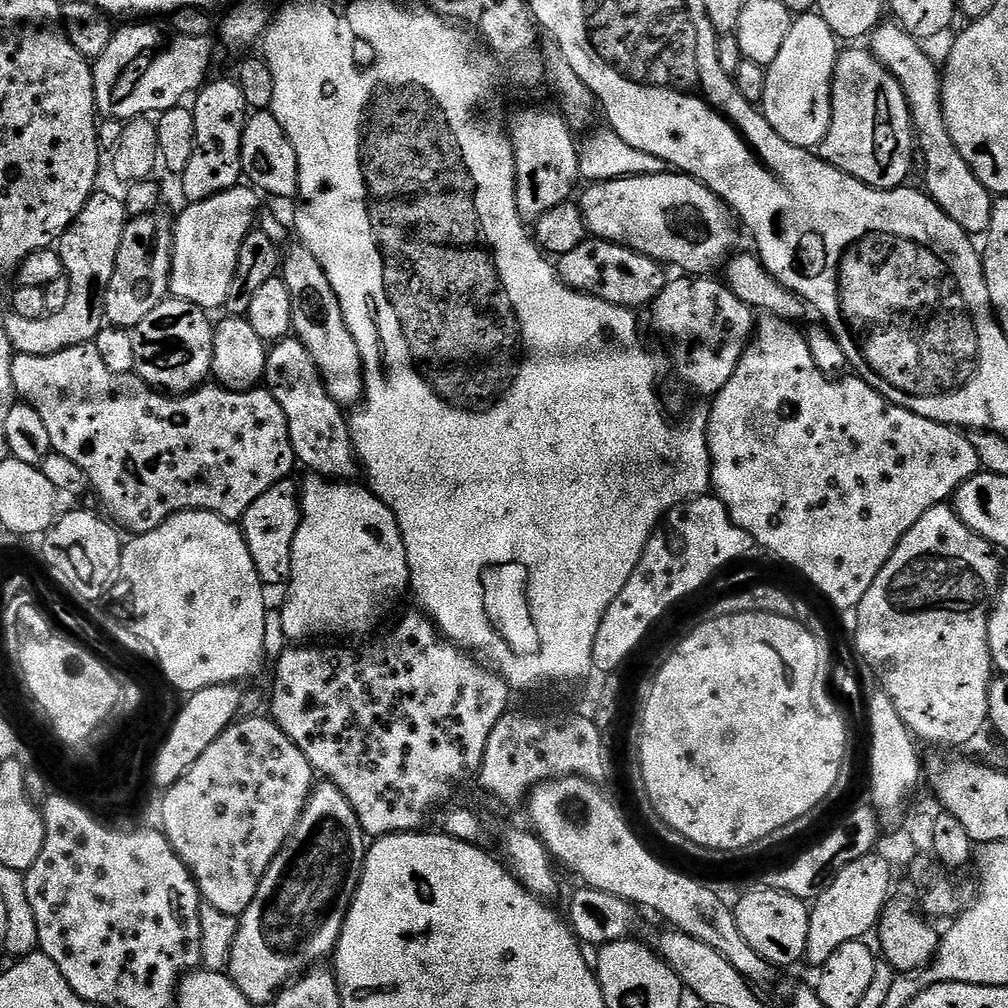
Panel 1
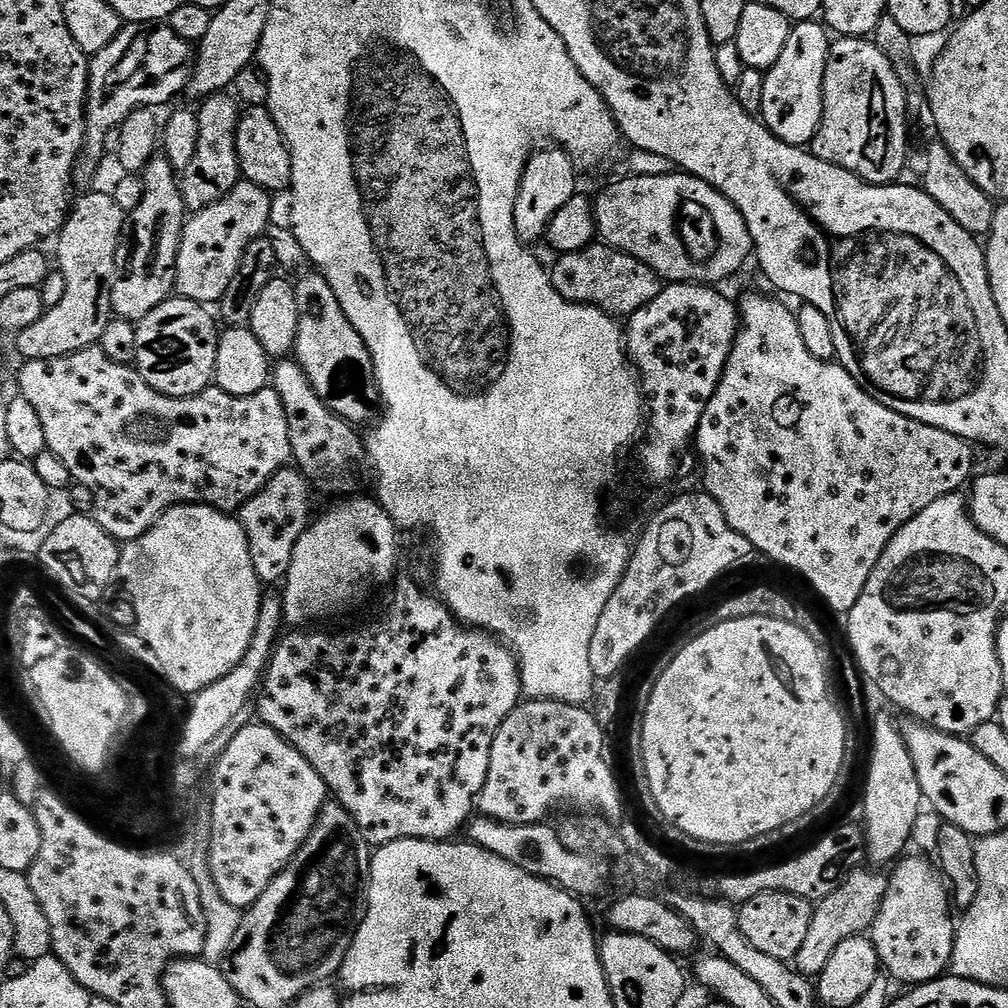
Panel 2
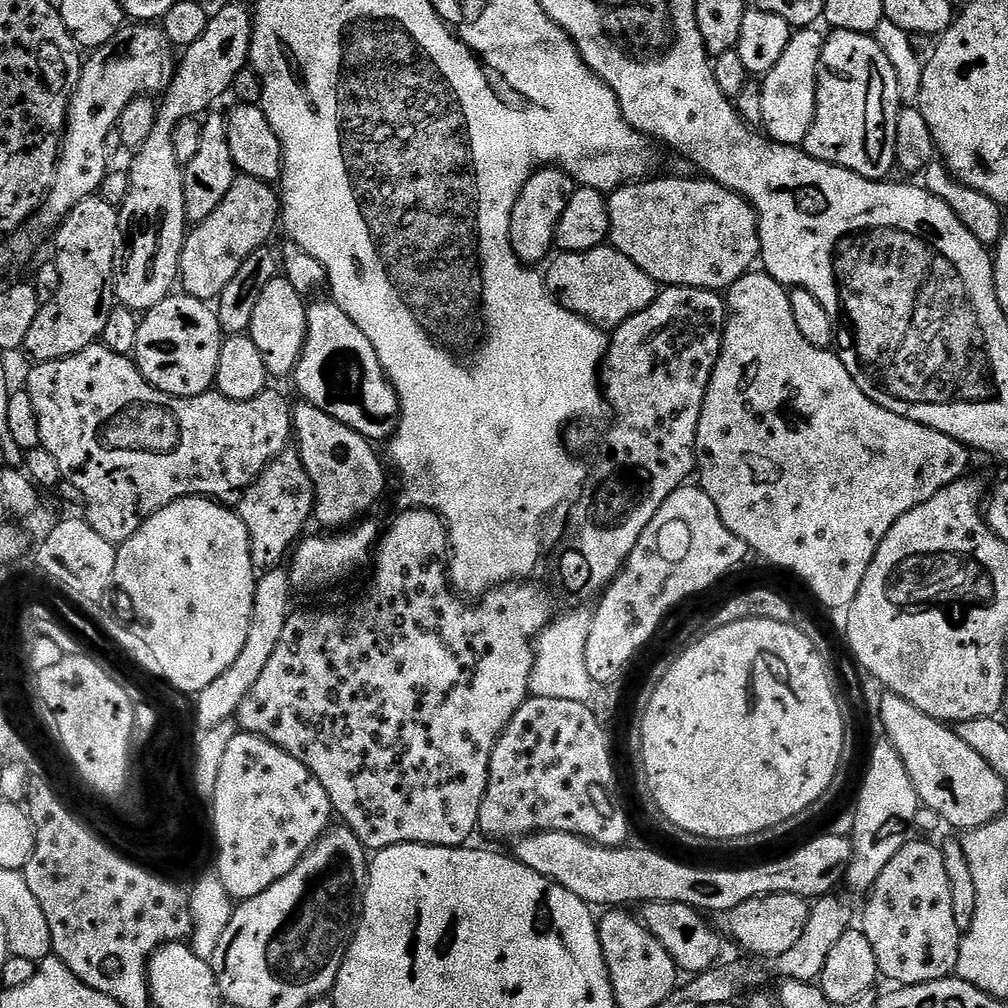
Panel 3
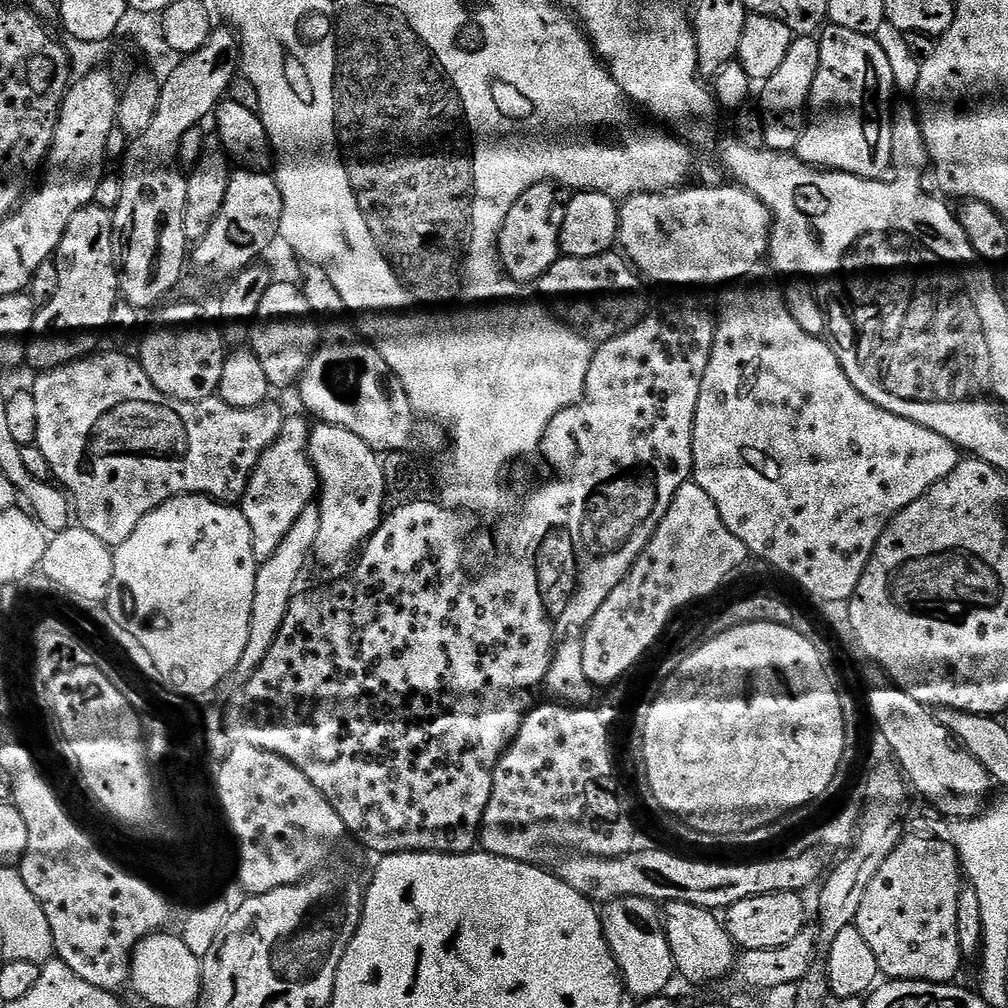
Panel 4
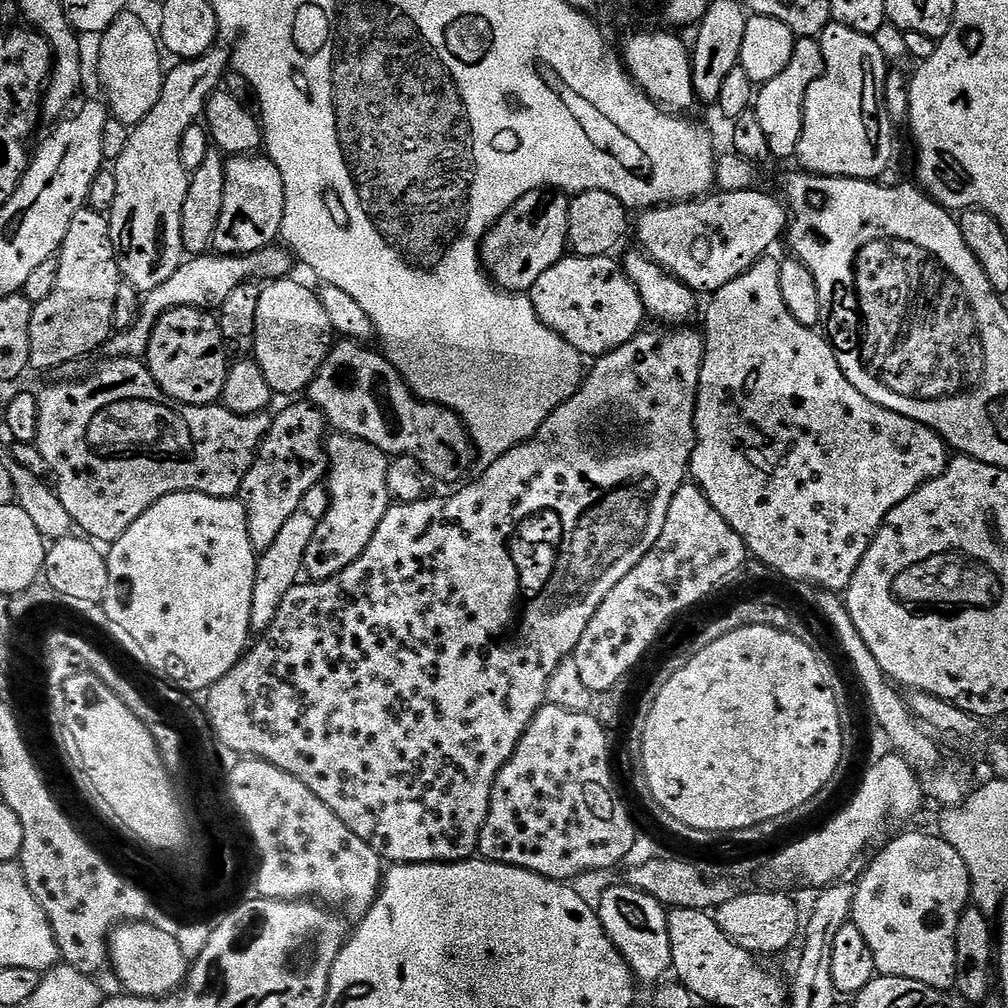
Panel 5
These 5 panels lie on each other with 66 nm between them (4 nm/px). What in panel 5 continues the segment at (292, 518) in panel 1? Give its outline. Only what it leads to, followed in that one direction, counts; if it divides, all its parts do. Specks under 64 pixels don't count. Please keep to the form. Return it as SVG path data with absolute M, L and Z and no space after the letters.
M288 402L280 413L272 416L272 425L260 449L252 459L242 482L238 499L246 510L252 549L257 554L269 548L278 538L283 524L294 514L298 502L310 486L321 483L326 476L326 421L323 412L311 402Z

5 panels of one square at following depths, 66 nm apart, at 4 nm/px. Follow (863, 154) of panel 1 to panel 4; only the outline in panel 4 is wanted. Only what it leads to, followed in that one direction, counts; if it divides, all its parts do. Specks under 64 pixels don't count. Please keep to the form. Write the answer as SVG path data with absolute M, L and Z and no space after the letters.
M829 23L819 33L818 39L820 69L812 87L810 119L805 123L795 155L804 164L813 164L815 168L845 172L851 176L861 176L864 180L881 179L891 166L890 132L895 80L889 59L873 37L846 30L834 23Z

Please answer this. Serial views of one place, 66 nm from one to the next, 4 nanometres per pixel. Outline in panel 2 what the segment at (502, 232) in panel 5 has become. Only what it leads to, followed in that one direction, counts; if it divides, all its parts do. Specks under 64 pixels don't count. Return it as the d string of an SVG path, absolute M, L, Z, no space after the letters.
M544 146L533 151L522 178L518 181L520 193L514 206L514 226L521 242L532 246L535 245L535 240L545 239L554 214L558 214L558 210L562 210L562 206L570 202L570 198L578 195L576 175L577 166L563 147Z

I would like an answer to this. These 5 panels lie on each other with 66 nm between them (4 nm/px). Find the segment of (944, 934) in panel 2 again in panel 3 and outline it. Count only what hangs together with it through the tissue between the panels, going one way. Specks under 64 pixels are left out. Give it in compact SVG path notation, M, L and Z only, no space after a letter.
M916 838L909 839L908 843L902 846L902 850L898 850L898 854L894 854L894 858L890 858L886 870L882 870L882 874L878 874L878 882L874 882L872 891L867 893L866 900L868 900L868 905L864 908L862 931L866 934L866 938L874 950L874 958L878 962L878 970L883 979L893 980L891 983L896 986L907 986L910 984L929 984L935 980L946 980L955 973L962 929L954 922L954 901L950 899L950 877L946 874L946 862L942 862L942 854L937 845L927 844L926 841L916 840Z

